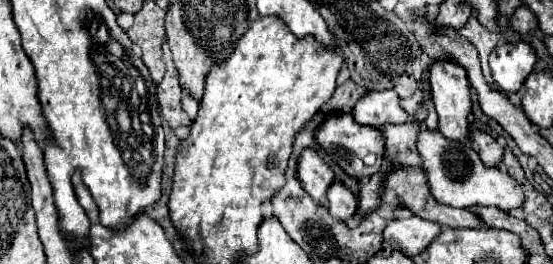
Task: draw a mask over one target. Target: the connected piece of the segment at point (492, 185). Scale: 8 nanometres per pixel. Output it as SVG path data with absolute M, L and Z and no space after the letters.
M419 128L417 152L421 158L421 170L429 182L429 192L439 204L455 208L497 206L501 210L519 208L523 204L523 192L517 188L517 182L499 166L483 166L479 154L475 154L467 142L449 140L439 130Z

